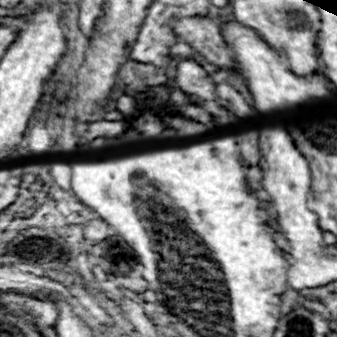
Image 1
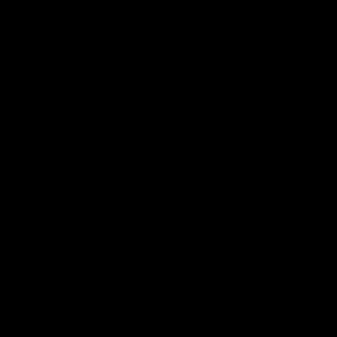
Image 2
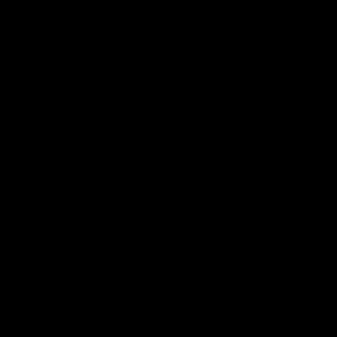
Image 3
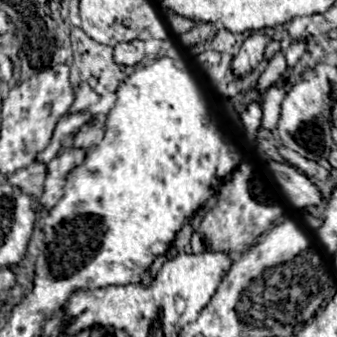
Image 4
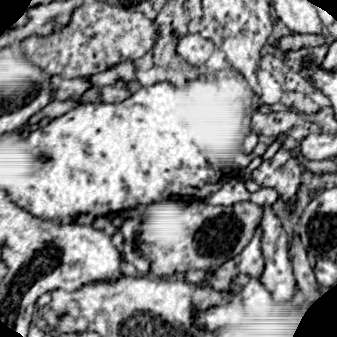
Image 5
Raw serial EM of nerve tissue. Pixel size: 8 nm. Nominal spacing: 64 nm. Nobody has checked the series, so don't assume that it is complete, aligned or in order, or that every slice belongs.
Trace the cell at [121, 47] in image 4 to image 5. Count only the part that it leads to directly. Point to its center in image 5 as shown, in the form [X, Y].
[195, 50]

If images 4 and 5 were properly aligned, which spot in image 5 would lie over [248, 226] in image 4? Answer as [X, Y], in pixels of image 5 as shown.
[172, 258]

